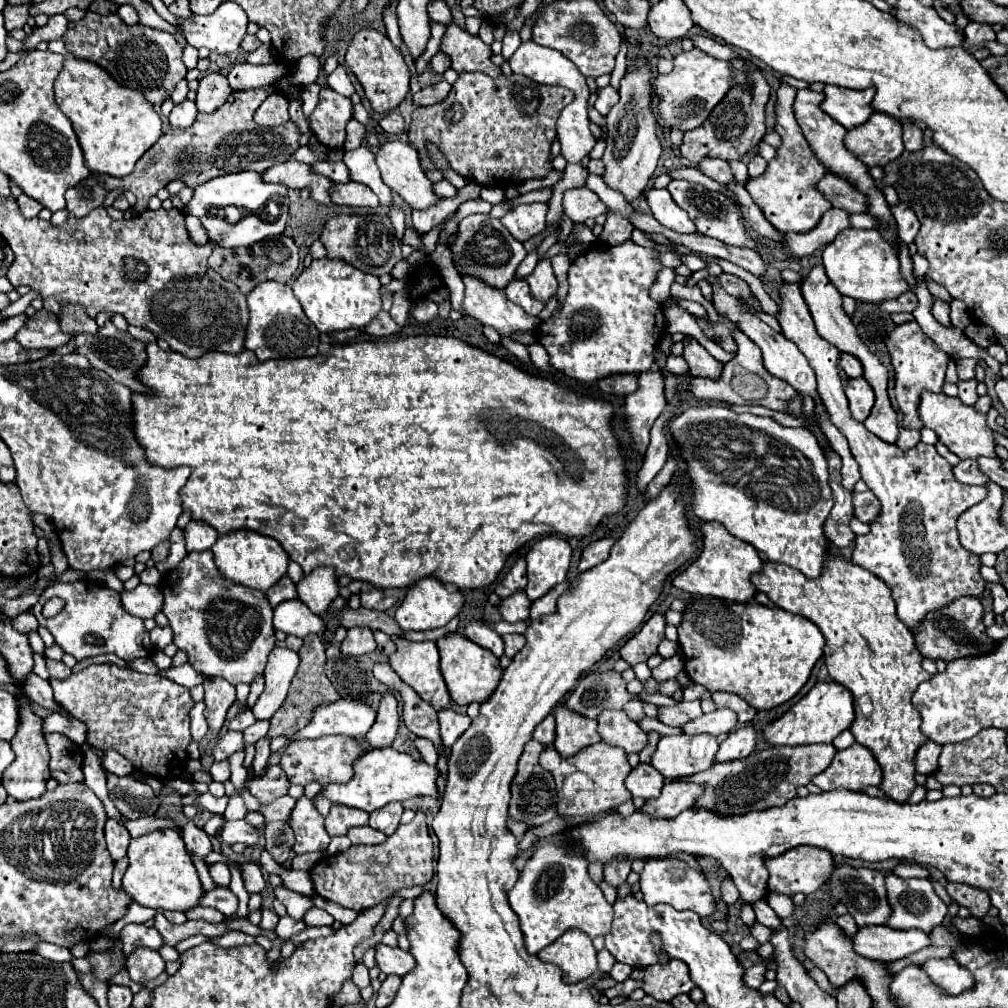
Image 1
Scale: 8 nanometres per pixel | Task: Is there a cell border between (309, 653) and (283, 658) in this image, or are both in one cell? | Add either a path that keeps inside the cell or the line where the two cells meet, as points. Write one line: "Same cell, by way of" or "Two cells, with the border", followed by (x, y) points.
Two cells, with the border (270, 720), (286, 700), (292, 679), (296, 675), (298, 665), (300, 664), (298, 652)

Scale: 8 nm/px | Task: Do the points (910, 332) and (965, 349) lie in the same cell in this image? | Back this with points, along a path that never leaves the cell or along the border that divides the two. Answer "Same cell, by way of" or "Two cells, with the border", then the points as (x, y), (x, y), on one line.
Two cells, with the border (913, 320), (916, 320), (922, 331), (928, 337), (935, 340), (952, 359)

